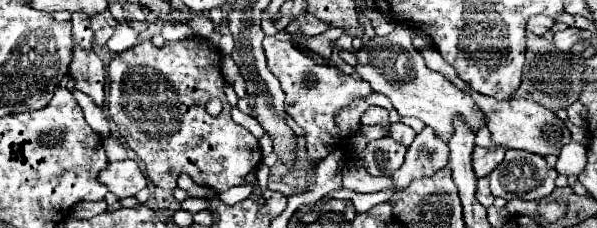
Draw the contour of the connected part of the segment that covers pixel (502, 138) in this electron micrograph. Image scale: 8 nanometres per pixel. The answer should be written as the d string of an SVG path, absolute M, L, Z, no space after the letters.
M423 49L420 53L425 61L425 64L430 69L440 72L445 75L452 83L455 83L461 91L469 93L473 97L473 101L479 105L479 109L483 111L485 115L485 121L487 121L487 127L489 127L489 133L491 133L491 141L495 145L503 145L507 149L525 149L525 151L531 151L531 153L537 153L537 155L559 155L561 147L565 143L571 141L571 133L569 129L565 127L565 123L549 109L541 107L539 103L531 101L531 99L505 99L505 101L499 101L495 97L489 97L489 95L481 95L477 91L473 91L465 81L461 81L457 73L449 65L437 51L437 53L423 53Z

